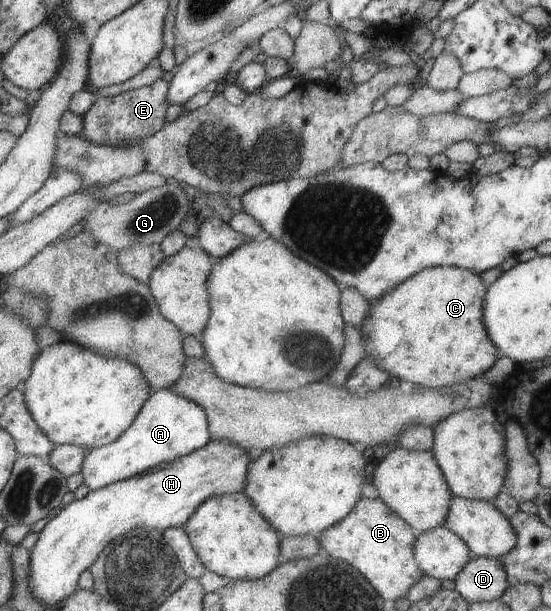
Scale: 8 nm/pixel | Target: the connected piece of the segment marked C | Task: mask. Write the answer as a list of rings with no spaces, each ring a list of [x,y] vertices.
[[[436,266],[421,269],[380,296],[370,307],[360,331],[363,334],[366,357],[388,375],[410,381],[416,387],[441,388],[470,377],[482,376],[500,356],[497,347],[489,338],[483,322],[483,297],[487,288],[480,275],[466,268]]]

